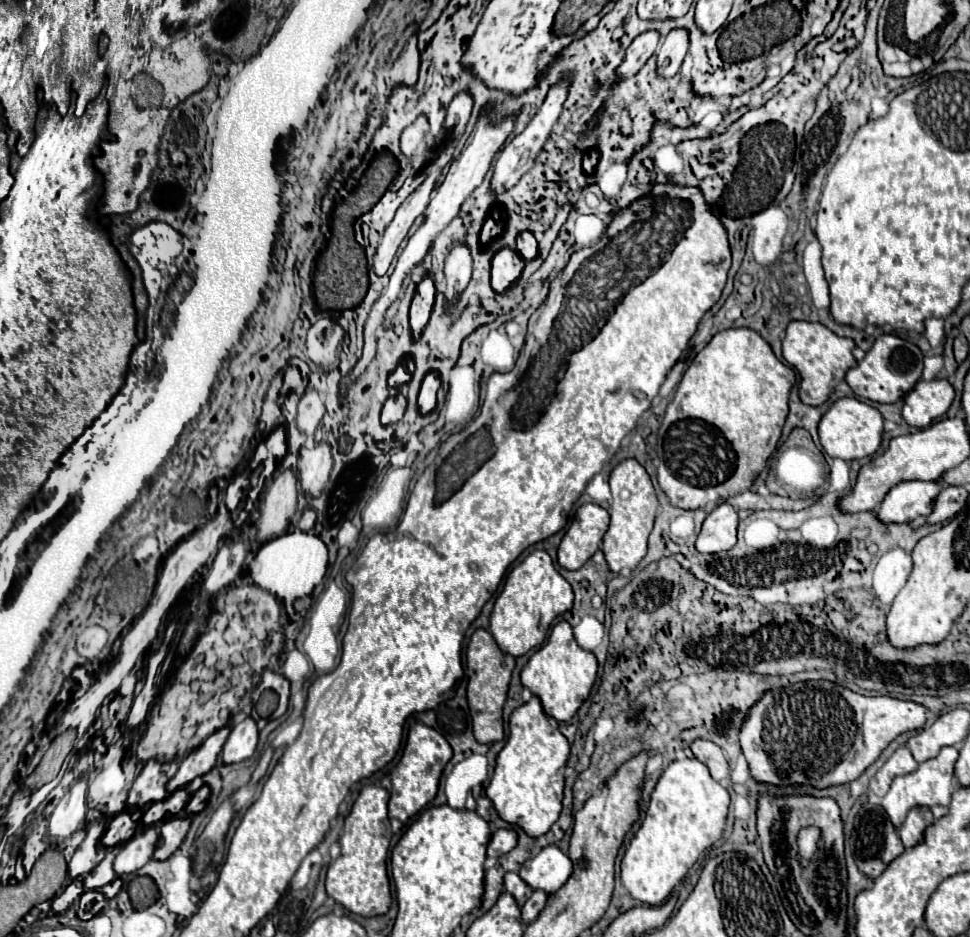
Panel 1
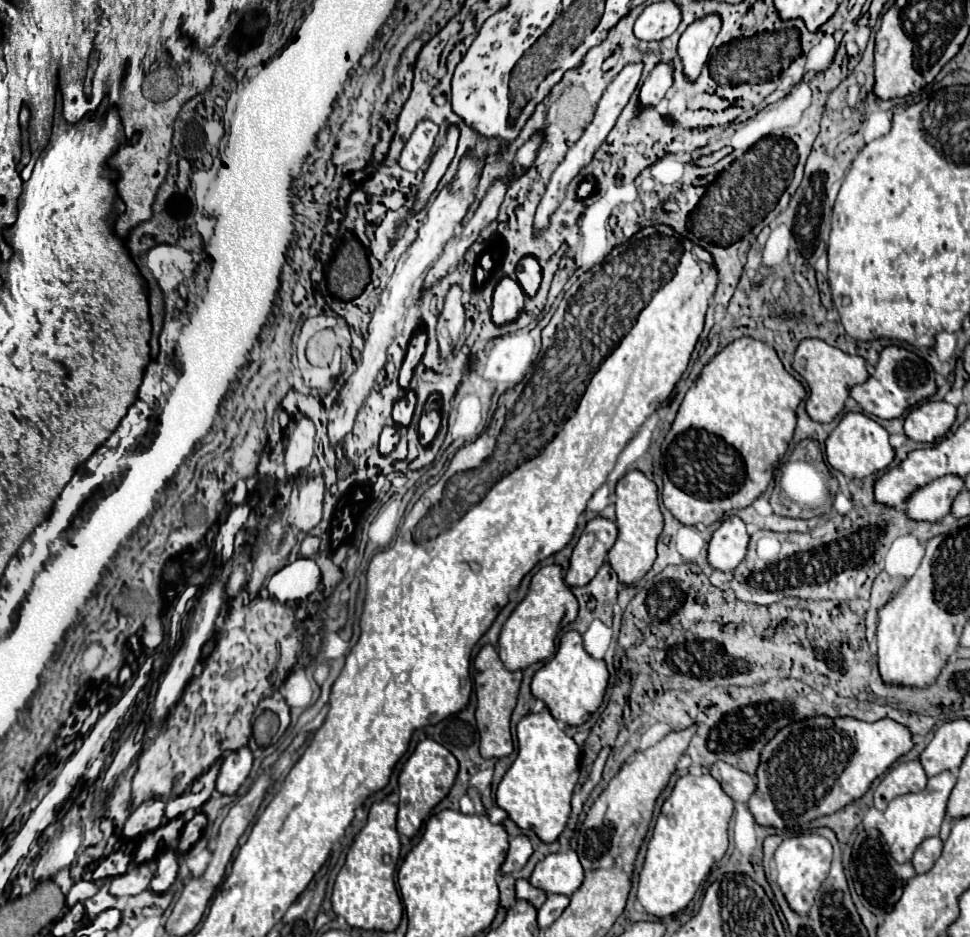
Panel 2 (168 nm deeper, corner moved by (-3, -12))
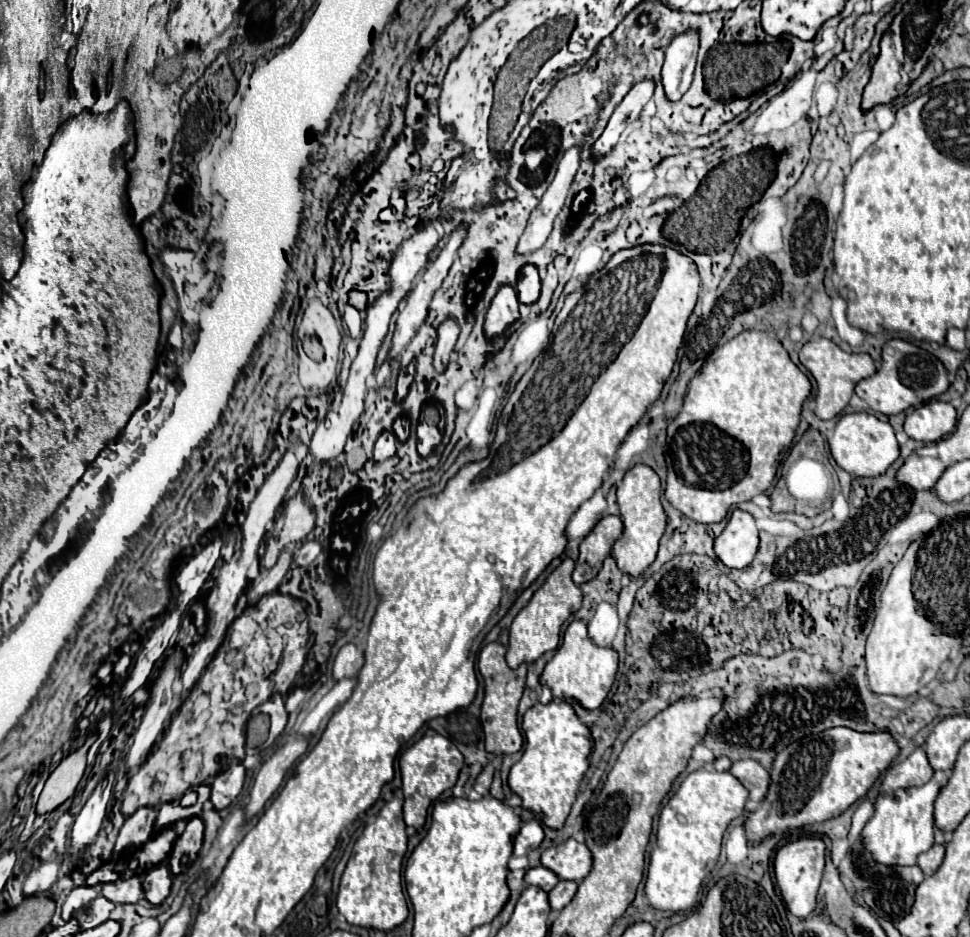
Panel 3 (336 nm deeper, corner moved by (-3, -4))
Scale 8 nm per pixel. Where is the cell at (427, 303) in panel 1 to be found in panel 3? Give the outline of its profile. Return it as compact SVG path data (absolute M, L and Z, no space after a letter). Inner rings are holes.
M414 361L408 365L408 367L404 367L401 369L397 382L396 382L396 402L400 403L406 397L409 388L414 381L414 377L412 376L412 369L414 369Z

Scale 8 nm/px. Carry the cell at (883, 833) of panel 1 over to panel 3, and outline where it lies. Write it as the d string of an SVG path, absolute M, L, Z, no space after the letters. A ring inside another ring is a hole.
M860 837L854 845L852 845L852 853L850 853L850 861L852 861L852 885L854 889L862 895L864 903L870 907L870 911L882 919L888 919L888 921L900 921L908 911L910 911L910 905L914 903L914 891L918 887L918 883L924 879L924 873L918 865L912 865L912 867L884 867L884 865L878 865L874 861L874 857L870 855L870 851L864 847L864 839Z

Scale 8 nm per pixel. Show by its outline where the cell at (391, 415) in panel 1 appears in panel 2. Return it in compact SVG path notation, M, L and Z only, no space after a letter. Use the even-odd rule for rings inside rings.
M384 427L380 435L380 453L390 455L390 451L396 447L398 441L394 441L394 427Z

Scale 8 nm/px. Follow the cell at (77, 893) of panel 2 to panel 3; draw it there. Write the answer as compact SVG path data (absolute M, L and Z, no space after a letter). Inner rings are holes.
M80 885L80 887L74 887L74 889L70 891L70 895L68 895L68 899L66 899L64 905L62 905L62 919L68 921L68 919L70 919L72 915L76 915L78 911L86 909L88 903L90 903L94 897L100 895L100 893L98 893L100 887L102 887L102 885L94 885L94 887Z

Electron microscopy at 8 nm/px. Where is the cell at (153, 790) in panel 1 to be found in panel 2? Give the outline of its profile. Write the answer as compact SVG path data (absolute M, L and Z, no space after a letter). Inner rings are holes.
M144 801L138 809L134 809L134 813L128 817L126 825L124 825L124 839L136 839L142 837L154 829L160 827L164 819L164 803L162 801Z

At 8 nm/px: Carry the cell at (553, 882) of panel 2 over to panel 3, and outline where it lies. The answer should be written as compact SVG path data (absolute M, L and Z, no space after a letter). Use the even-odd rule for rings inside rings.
M572 837L556 847L550 847L540 857L542 867L554 871L558 879L582 881L592 869L592 855L584 843L576 843Z

